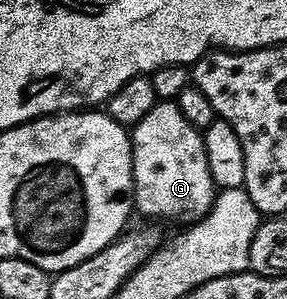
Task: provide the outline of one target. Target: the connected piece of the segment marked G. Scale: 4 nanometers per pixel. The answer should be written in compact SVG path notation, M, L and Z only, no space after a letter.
M162 100L131 129L130 135L135 211L156 220L201 220L212 209L218 191L206 162L201 129L190 126L173 101Z

